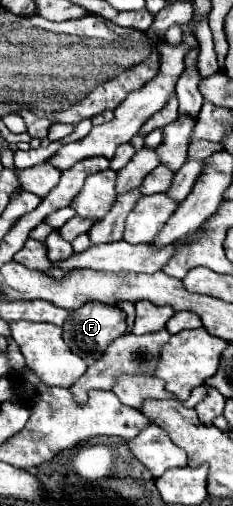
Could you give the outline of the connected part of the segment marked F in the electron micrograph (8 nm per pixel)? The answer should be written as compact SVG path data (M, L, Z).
M87 302L85 306L81 306L79 310L69 312L65 324L63 324L63 340L67 342L67 346L79 354L83 360L87 362L95 362L101 358L101 354L107 350L107 346L123 336L127 330L125 324L125 312L117 306L107 306L101 302Z

